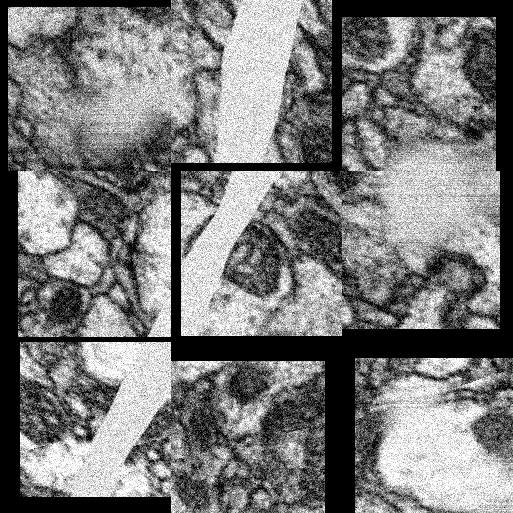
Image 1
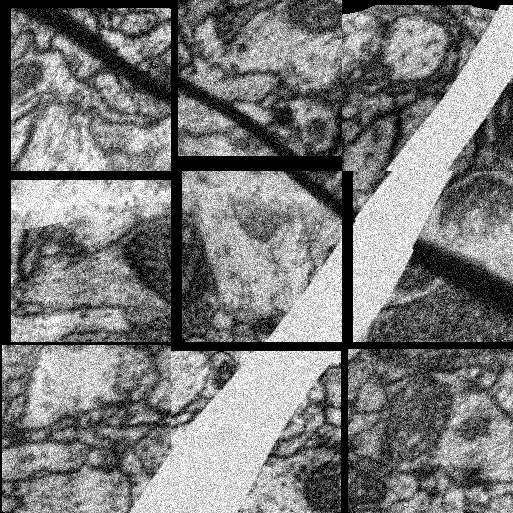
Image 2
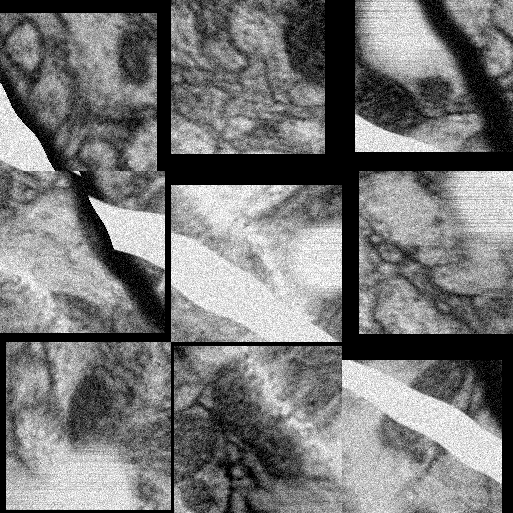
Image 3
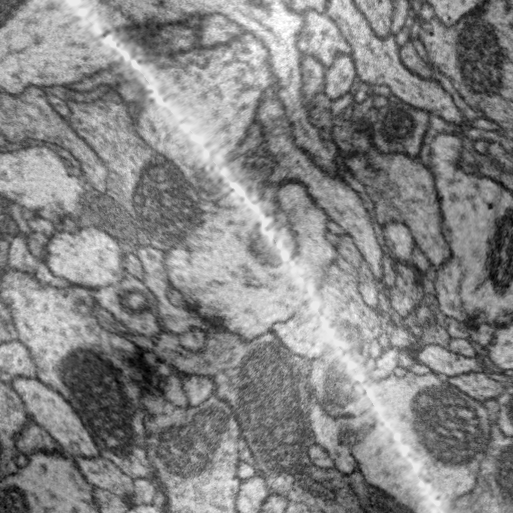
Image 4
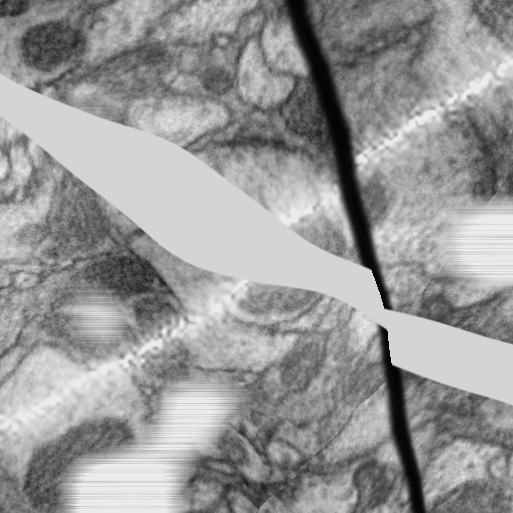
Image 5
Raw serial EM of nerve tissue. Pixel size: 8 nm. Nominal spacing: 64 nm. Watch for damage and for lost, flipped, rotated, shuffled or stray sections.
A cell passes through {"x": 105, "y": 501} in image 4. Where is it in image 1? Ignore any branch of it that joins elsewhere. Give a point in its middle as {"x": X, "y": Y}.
{"x": 170, "y": 488}

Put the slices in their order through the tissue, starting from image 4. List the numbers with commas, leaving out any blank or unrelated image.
4, 2, 3, 5, 1

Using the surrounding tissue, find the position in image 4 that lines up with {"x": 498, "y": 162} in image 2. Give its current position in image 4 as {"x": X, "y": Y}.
{"x": 493, "y": 414}

